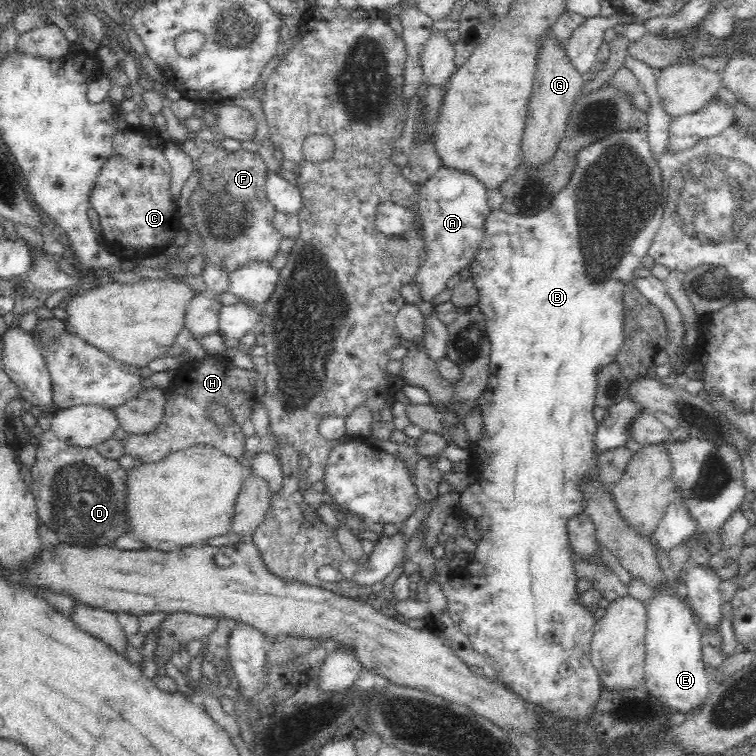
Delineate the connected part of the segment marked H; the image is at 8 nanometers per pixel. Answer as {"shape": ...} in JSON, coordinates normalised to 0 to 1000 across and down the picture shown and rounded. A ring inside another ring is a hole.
{"shape":[[[274,471],[257,479],[249,479],[245,485],[238,485],[234,499],[225,507],[220,519],[222,526],[217,540],[217,550],[213,561],[206,563],[206,569],[198,574],[169,574],[160,582],[164,598],[177,603],[188,612],[209,611],[226,598],[241,595],[257,590],[258,587],[271,587],[292,595],[302,603],[328,603],[324,593],[325,578],[320,571],[320,562],[325,556],[332,554],[336,546],[336,540],[340,537],[343,529],[337,522],[337,507],[348,495],[345,488],[341,489],[323,489],[323,487],[313,487],[298,471]],[[278,534],[295,534],[300,537],[300,542],[308,550],[308,558],[304,562],[291,565],[288,560],[283,560],[280,554],[275,554],[275,545],[278,545]]]}

